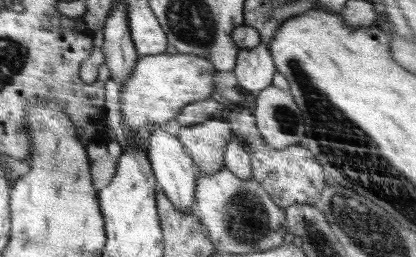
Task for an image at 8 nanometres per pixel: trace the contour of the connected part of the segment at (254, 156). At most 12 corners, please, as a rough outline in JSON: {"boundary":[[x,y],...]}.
{"boundary":[[231,106],[253,179],[280,207],[314,205],[326,186],[307,147],[271,147],[252,110]]}

